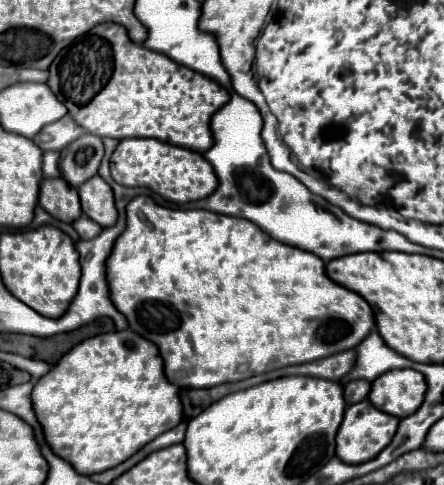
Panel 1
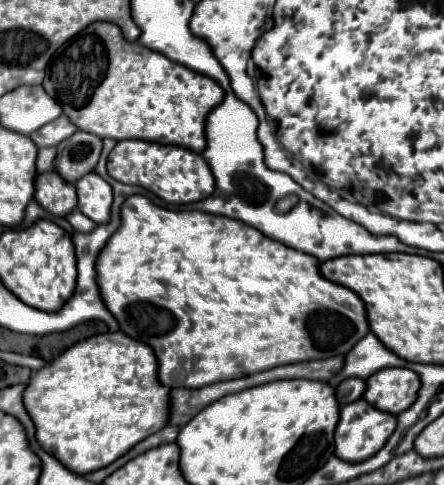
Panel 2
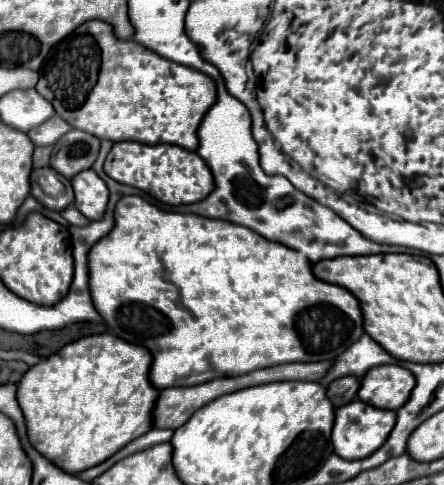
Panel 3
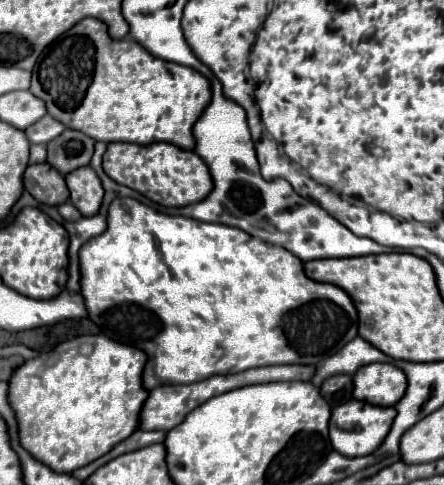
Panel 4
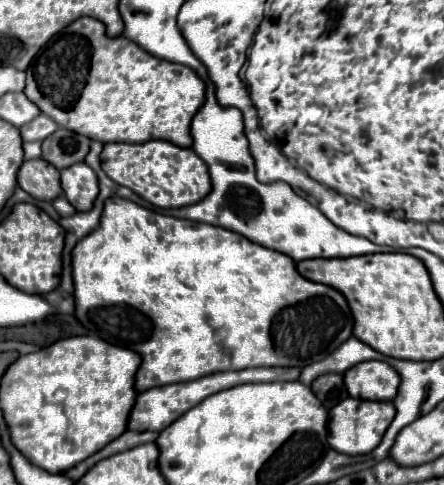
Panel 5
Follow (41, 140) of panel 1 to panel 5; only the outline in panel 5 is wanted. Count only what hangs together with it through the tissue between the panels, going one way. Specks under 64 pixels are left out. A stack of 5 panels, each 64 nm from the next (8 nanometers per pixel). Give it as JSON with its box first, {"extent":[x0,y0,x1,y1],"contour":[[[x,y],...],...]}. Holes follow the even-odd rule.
{"extent":[18,114,58,142],"contour":[[[40,114],[40,116],[36,116],[36,120],[32,120],[32,124],[24,124],[24,128],[18,128],[18,130],[20,130],[20,136],[24,142],[30,142],[30,140],[42,142],[52,132],[58,130],[58,124],[54,120],[50,120],[48,116]]]}

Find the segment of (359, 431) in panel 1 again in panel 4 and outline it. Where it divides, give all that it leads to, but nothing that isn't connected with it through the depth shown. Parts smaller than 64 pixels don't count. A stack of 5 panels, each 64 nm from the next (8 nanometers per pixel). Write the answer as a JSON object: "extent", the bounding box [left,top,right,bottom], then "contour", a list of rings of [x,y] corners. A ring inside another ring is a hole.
{"extent":[330,400,396,458],"contour":[[[348,400],[346,404],[340,404],[332,410],[330,418],[330,442],[336,452],[356,458],[356,456],[368,456],[372,454],[388,434],[392,422],[396,418],[394,406],[374,406],[362,400]]]}

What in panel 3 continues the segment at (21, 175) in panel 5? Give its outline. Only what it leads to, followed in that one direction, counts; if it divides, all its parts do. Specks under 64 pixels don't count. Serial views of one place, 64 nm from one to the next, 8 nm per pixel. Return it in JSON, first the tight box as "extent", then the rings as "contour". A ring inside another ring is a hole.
{"extent":[30,166,74,212],"contour":[[[50,166],[34,168],[30,174],[30,194],[50,210],[62,212],[68,204],[74,202],[74,192],[70,180],[64,180]]]}

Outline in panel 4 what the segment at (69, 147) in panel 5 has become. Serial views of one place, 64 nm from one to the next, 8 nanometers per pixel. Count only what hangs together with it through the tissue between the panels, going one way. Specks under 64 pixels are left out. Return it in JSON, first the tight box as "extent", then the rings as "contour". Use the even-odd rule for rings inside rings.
{"extent":[46,130,94,174],"contour":[[[64,130],[46,148],[48,148],[46,162],[54,166],[60,174],[68,174],[80,166],[90,164],[94,152],[94,140],[78,130]]]}

